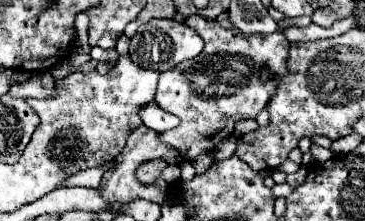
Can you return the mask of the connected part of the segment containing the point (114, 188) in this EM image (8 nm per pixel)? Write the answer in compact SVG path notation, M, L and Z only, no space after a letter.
M137 127L129 139L127 139L127 145L123 147L121 155L117 155L115 159L115 167L109 169L103 179L101 179L101 185L99 185L99 193L103 193L103 199L107 199L107 203L129 203L131 199L147 199L147 201L153 201L153 203L159 203L163 205L167 201L167 193L161 193L161 187L159 185L141 185L135 177L135 169L143 163L143 161L149 161L149 159L165 159L167 163L179 163L181 161L181 155L171 149L171 147L165 147L161 141L159 141L159 133L157 131L149 131L147 127Z

